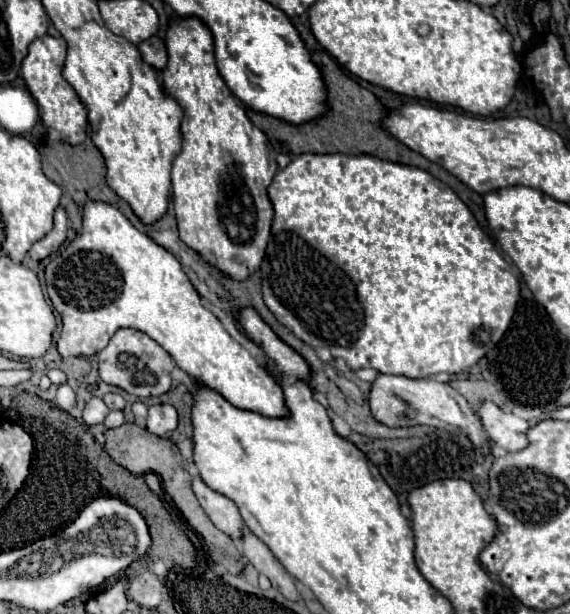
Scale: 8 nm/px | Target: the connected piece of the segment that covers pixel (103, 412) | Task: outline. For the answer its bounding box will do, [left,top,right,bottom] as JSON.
[83,398,109,426]

